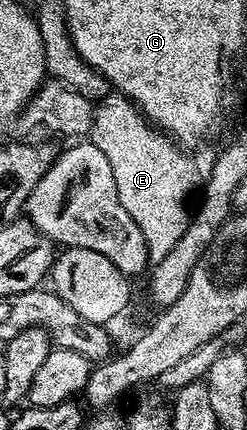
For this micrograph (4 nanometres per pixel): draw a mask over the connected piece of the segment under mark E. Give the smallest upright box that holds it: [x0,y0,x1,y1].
[91,94,203,262]

